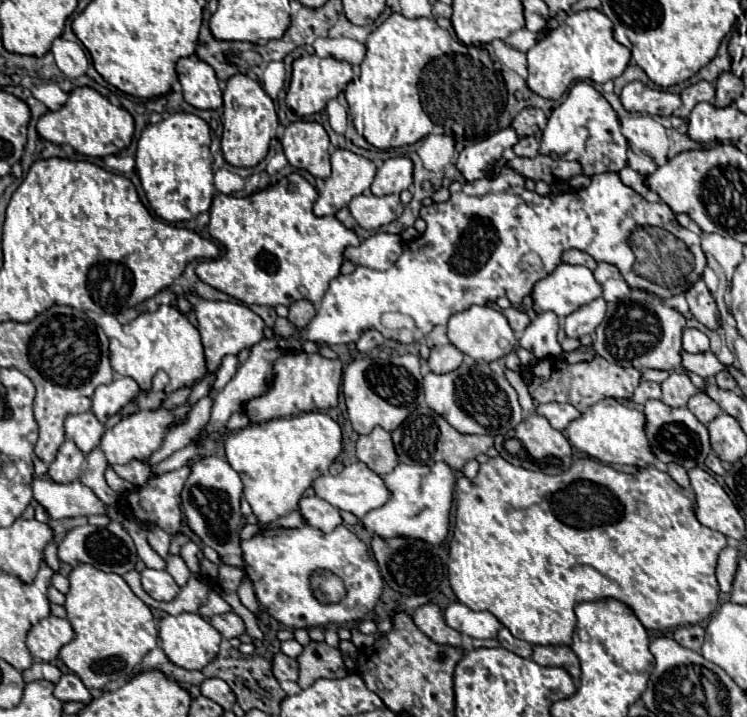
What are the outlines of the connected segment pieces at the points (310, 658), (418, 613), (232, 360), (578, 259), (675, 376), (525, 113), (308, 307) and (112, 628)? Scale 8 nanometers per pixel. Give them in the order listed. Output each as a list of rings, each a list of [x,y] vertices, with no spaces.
[[[311,641],[297,657],[299,663],[299,687],[307,689],[317,679],[341,679],[347,677],[347,667],[341,653],[325,641]]]
[[[425,603],[425,605],[417,607],[415,613],[413,613],[413,621],[415,621],[415,625],[417,625],[427,637],[431,637],[433,641],[461,647],[461,633],[455,631],[455,629],[451,629],[451,627],[445,623],[445,617],[443,617],[439,605],[435,605],[435,603]]]
[[[231,355],[231,357],[225,357],[223,359],[223,363],[221,363],[221,369],[217,371],[217,379],[215,379],[215,389],[223,389],[227,383],[229,383],[229,379],[235,375],[235,371],[237,371],[237,357],[235,355]]]
[[[569,249],[569,251],[565,251],[565,253],[563,253],[563,261],[565,261],[565,263],[573,263],[573,265],[585,265],[585,267],[589,267],[591,271],[597,267],[597,261],[595,261],[591,255],[587,255],[587,253],[579,251],[579,249]]]
[[[671,373],[663,383],[661,383],[661,389],[663,389],[663,397],[661,401],[669,407],[685,407],[687,401],[699,391],[691,379],[687,375],[681,375],[681,373]]]
[[[523,109],[511,123],[511,127],[517,131],[519,137],[525,135],[539,135],[541,127],[543,127],[543,113],[535,111],[535,109]]]
[[[295,301],[291,307],[289,307],[289,323],[293,323],[295,327],[305,327],[315,315],[315,307],[309,303],[309,301]]]
[[[85,563],[69,573],[69,581],[71,589],[65,595],[65,609],[75,639],[61,647],[59,657],[89,689],[103,689],[107,683],[127,677],[143,655],[157,647],[153,613],[117,573],[105,573]]]

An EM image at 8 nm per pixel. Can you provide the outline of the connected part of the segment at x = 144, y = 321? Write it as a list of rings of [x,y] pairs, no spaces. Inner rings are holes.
[[[161,305],[157,311],[141,313],[131,323],[123,325],[123,333],[131,335],[137,345],[123,347],[119,339],[109,341],[109,361],[113,371],[121,375],[129,375],[137,381],[143,391],[149,391],[153,385],[153,375],[157,371],[165,371],[169,375],[169,385],[163,389],[165,393],[173,393],[183,387],[195,387],[197,381],[207,373],[207,361],[203,353],[203,343],[197,327],[189,323],[189,319],[173,305]]]

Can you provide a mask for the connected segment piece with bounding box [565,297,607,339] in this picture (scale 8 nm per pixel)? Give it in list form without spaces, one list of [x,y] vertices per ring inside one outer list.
[[[599,297],[587,305],[581,305],[577,311],[573,311],[571,315],[567,315],[565,319],[565,331],[567,337],[583,337],[595,331],[595,327],[599,325],[599,321],[603,321],[603,313],[605,313],[605,299]]]

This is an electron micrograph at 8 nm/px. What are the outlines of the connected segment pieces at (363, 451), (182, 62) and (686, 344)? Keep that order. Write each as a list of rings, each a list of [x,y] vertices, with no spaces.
[[[375,427],[367,435],[359,435],[357,439],[357,457],[375,473],[387,475],[397,465],[397,455],[393,449],[391,433],[387,433],[381,427]]]
[[[185,57],[177,61],[177,75],[183,87],[183,97],[197,109],[217,109],[223,105],[221,89],[213,67],[197,57]]]
[[[685,329],[683,331],[683,349],[689,353],[701,353],[709,349],[709,337],[699,329]]]

